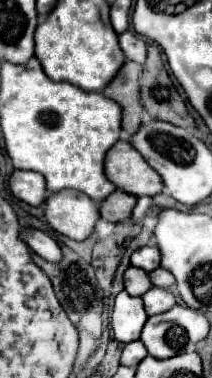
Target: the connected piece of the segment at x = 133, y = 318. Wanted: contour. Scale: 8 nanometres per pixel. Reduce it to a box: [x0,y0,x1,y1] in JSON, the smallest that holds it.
[111,291,147,343]

